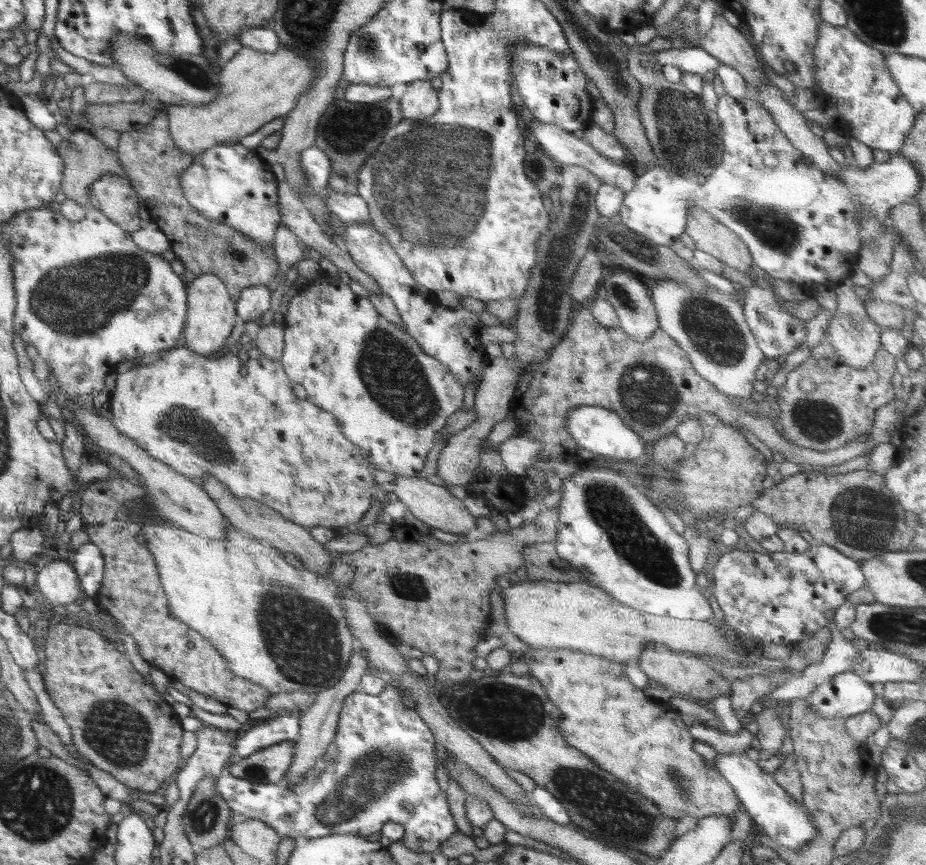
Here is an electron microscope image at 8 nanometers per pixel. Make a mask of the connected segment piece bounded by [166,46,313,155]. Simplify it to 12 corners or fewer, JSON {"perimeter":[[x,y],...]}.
{"perimeter":[[243,46],[203,106],[166,111],[180,152],[240,143],[313,80],[283,46]]}

